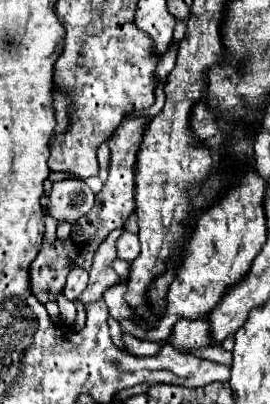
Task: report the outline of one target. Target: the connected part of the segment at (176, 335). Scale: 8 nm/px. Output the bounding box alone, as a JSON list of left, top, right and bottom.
[168,317,208,351]

